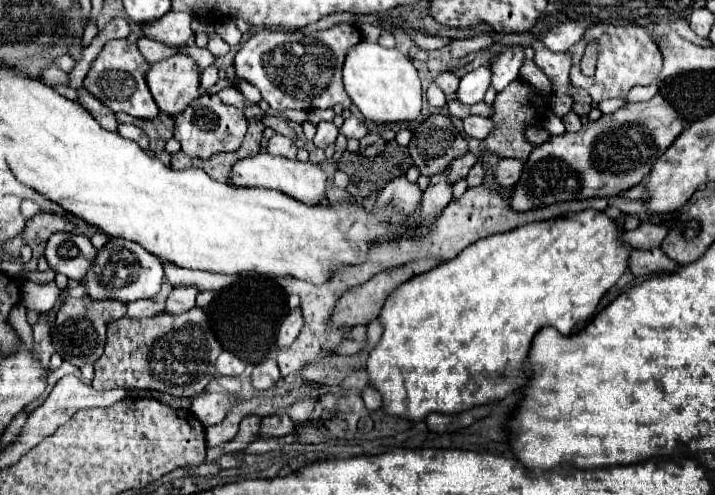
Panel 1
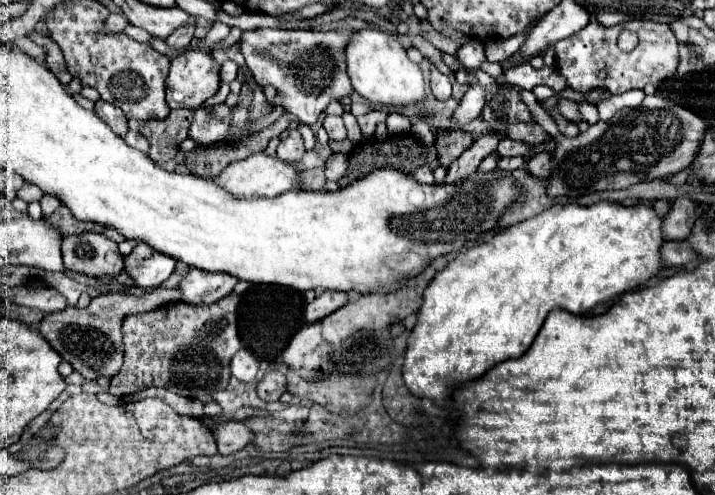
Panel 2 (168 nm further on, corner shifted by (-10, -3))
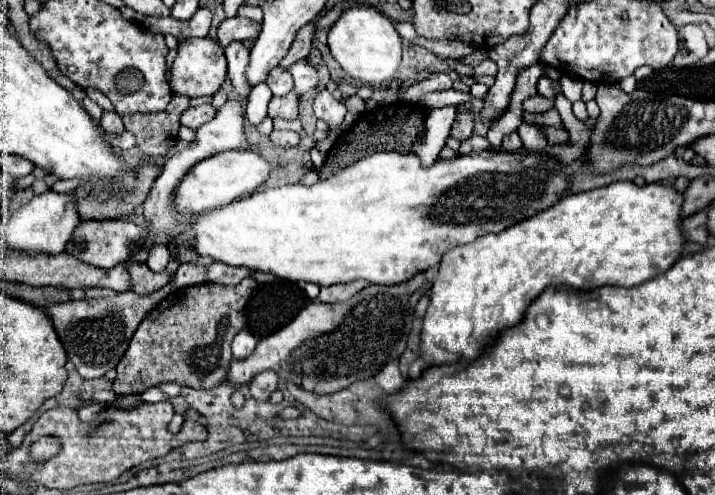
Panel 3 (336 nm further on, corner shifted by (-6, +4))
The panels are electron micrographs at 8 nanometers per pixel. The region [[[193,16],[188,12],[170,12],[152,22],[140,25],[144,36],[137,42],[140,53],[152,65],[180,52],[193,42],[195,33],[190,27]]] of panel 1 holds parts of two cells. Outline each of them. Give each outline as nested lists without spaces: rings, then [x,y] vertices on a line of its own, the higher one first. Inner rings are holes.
[[[171,9],[161,18],[140,25],[140,28],[144,36],[150,38],[150,40],[157,40],[157,42],[172,47],[184,48],[192,44],[192,39],[195,36],[190,27],[193,18],[188,12],[176,12]]]
[[[146,36],[139,38],[137,46],[138,49],[140,49],[142,56],[144,56],[145,60],[147,60],[150,65],[169,58],[169,56],[172,56],[173,54],[179,53],[181,49],[177,46],[172,47],[163,44],[162,42],[157,42],[157,40],[150,40],[150,38]]]

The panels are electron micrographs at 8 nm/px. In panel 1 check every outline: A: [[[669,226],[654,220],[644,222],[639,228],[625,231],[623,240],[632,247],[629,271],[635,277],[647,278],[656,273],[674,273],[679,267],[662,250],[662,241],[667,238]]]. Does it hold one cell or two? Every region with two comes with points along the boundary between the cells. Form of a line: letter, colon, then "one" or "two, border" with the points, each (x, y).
A: two, border (660, 247), (646, 249), (633, 249)

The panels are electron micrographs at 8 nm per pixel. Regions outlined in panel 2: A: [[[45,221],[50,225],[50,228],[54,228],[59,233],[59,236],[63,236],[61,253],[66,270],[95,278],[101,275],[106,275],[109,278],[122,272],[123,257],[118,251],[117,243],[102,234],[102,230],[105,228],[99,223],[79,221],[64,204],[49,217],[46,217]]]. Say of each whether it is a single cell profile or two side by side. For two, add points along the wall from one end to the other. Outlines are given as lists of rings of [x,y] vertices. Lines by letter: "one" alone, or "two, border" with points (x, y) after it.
A: two, border (101, 234), (95, 231), (85, 231), (68, 233), (63, 236)

